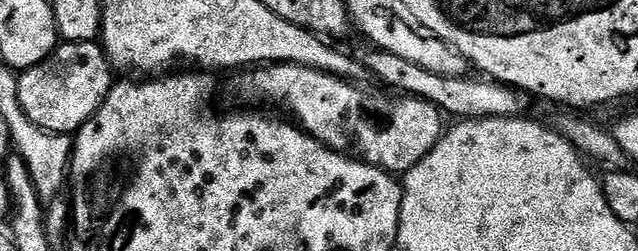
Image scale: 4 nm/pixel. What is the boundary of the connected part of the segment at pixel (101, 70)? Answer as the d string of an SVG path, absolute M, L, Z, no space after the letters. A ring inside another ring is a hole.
M61 42L50 58L42 60L19 76L16 88L18 101L34 125L54 135L72 135L92 119L92 114L108 96L113 82L114 72L99 42Z

